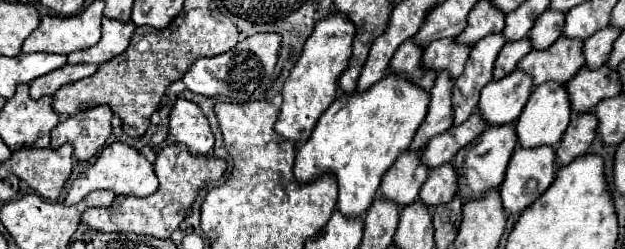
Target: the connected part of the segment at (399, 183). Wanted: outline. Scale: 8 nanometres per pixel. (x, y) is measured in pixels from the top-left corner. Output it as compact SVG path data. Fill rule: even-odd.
M405 151L399 161L385 173L385 179L381 181L381 195L389 201L393 201L399 209L405 205L411 205L419 199L419 189L427 179L427 169L419 161L421 153Z

